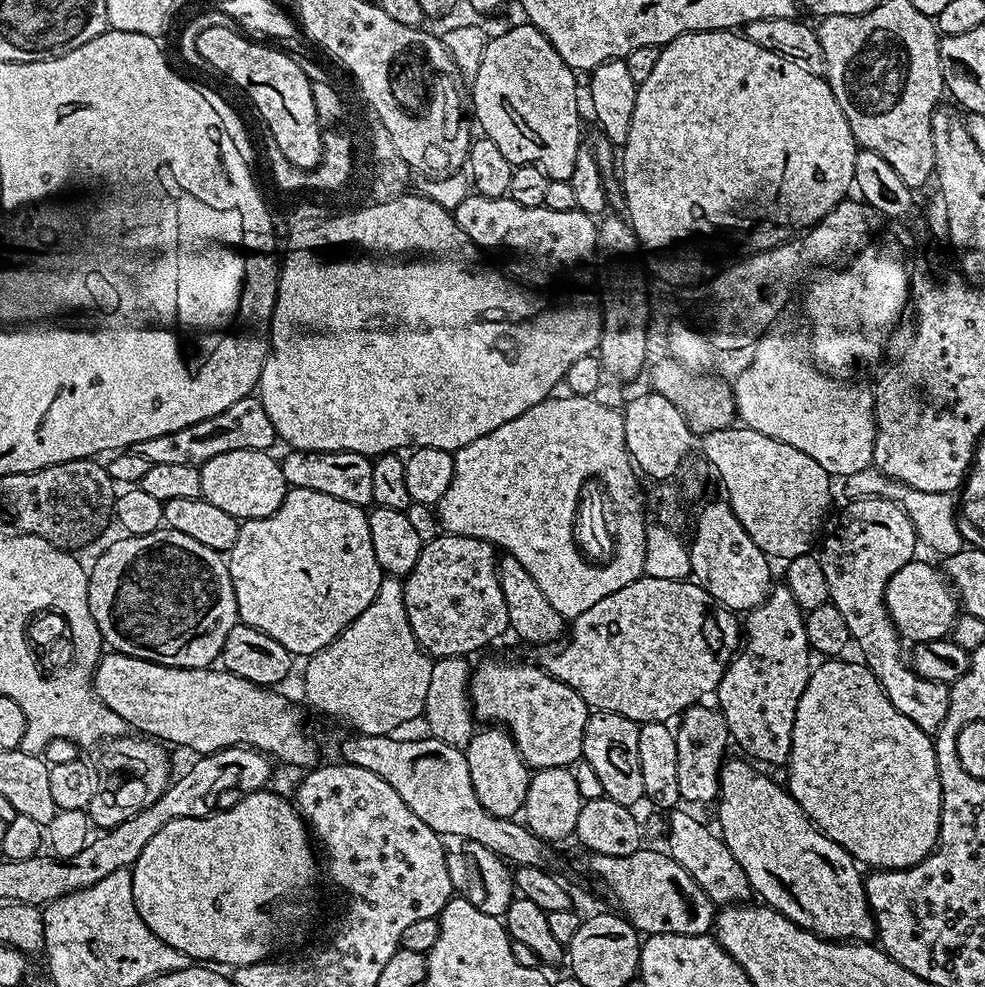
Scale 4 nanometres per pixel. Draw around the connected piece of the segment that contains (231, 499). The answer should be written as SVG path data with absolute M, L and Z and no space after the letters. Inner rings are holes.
M230 450L226 454L218 454L218 458L210 458L210 462L199 465L201 497L241 522L274 514L274 510L282 506L289 487L286 478L282 478L280 460L272 454L268 450Z

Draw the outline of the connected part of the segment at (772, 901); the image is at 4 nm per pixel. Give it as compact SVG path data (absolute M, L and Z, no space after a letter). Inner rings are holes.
M744 758L739 759L725 759L724 767L720 769L718 832L730 854L734 854L738 866L746 870L746 878L753 893L767 907L778 910L799 928L805 928L807 932L813 932L815 936L821 936L824 940L871 941L876 936L876 921L872 919L872 911L868 909L864 889L865 877L852 855L808 819L808 815L800 809L798 802L794 802L783 783L775 784L766 773L759 772L764 770L755 763Z

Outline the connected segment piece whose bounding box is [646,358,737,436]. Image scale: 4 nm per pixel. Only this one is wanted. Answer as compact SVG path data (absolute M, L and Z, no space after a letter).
M660 358L649 365L646 372L651 391L665 396L681 410L688 426L696 435L704 435L731 427L736 420L736 400L728 382L709 373L693 374L681 361Z

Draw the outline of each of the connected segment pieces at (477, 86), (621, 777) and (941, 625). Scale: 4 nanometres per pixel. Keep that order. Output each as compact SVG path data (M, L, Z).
M520 22L517 28L512 28L509 32L502 33L501 36L493 35L486 46L486 54L482 54L482 66L478 66L478 74L470 81L472 108L476 111L477 122L480 123L481 129L479 131L488 136L490 142L494 142L494 146L498 146L498 150L502 150L502 154L506 154L506 158L514 166L533 164L543 170L548 175L549 180L568 180L570 174L574 174L574 158L578 158L578 154L582 151L582 144L580 144L580 100L576 97L576 79L578 79L577 73L570 66L566 66L566 62L562 62L558 50L554 50L554 46L550 46L550 42L533 24Z
M593 711L586 722L584 731L583 763L594 766L602 781L602 790L608 799L636 806L645 799L642 786L642 762L638 762L638 734L640 725L635 720L613 712Z
M914 558L890 578L884 591L884 605L897 632L905 641L921 644L943 640L951 633L958 615L958 597L939 567L931 568L921 558Z

